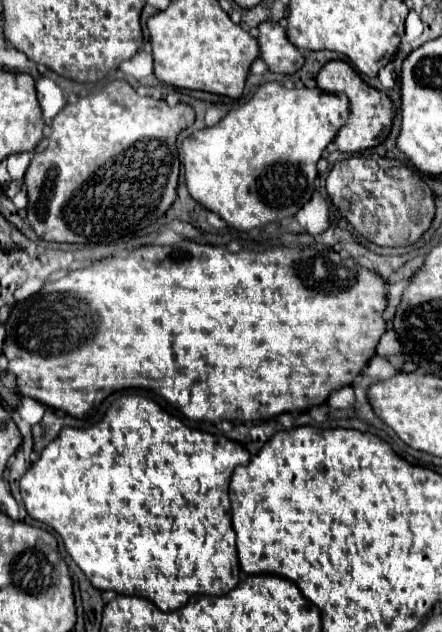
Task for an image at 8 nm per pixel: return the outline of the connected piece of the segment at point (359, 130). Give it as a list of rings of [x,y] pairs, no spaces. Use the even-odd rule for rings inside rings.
[[[330,60],[318,72],[316,84],[320,90],[326,90],[326,92],[344,92],[350,100],[350,116],[334,138],[334,144],[338,146],[340,152],[360,152],[366,148],[374,148],[388,136],[390,126],[392,126],[392,102],[390,102],[390,98],[386,94],[370,88],[354,72],[354,68],[350,64],[346,64],[344,60]]]

